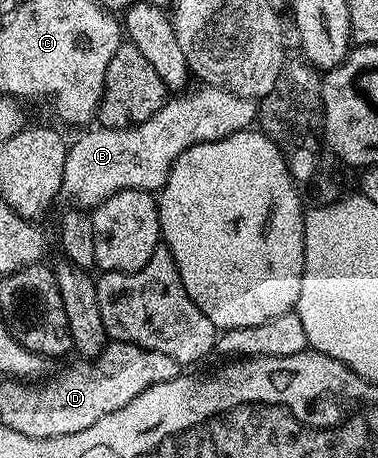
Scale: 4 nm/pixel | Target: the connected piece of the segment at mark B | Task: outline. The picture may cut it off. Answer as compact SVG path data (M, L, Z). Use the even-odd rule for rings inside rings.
M210 85L192 86L182 93L175 93L168 98L153 117L145 121L135 123L131 127L105 127L96 126L96 131L87 131L74 140L70 140L65 161L65 173L63 174L62 198L72 199L72 204L83 209L93 209L101 201L105 201L113 193L125 189L137 189L138 191L158 192L165 185L167 174L171 167L189 149L198 143L208 143L224 139L226 135L232 135L234 131L246 131L259 118L258 102L249 97L235 95L226 91L224 87Z

